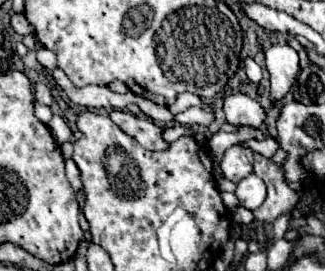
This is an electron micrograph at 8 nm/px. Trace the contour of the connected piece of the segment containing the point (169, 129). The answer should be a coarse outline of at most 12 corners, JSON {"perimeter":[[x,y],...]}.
{"perimeter":[[182,124],[164,126],[162,138],[174,142],[182,136]]}

